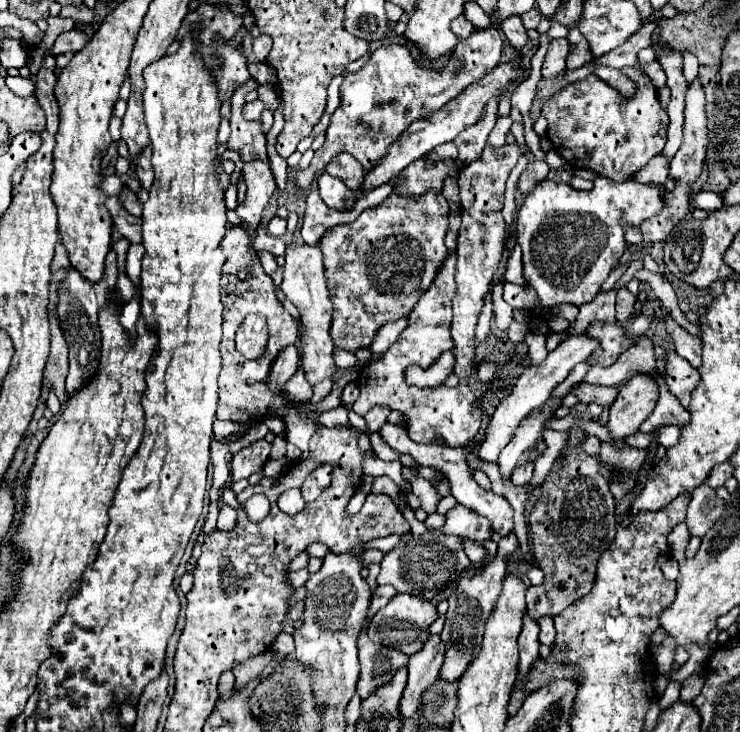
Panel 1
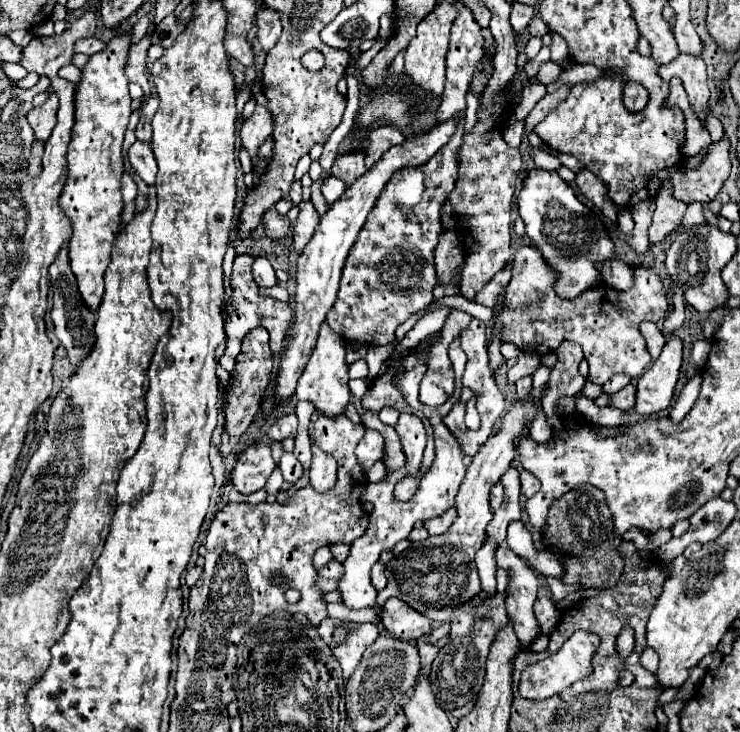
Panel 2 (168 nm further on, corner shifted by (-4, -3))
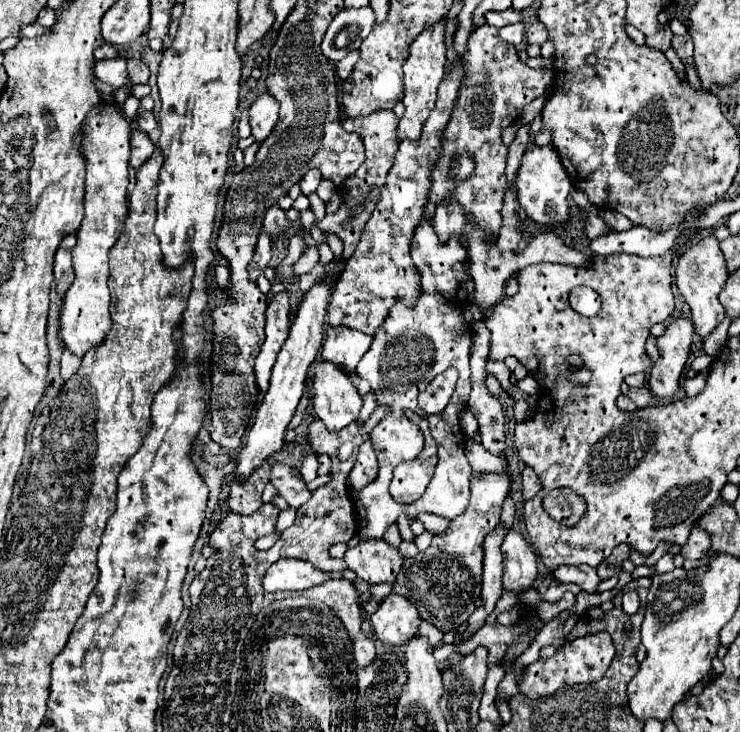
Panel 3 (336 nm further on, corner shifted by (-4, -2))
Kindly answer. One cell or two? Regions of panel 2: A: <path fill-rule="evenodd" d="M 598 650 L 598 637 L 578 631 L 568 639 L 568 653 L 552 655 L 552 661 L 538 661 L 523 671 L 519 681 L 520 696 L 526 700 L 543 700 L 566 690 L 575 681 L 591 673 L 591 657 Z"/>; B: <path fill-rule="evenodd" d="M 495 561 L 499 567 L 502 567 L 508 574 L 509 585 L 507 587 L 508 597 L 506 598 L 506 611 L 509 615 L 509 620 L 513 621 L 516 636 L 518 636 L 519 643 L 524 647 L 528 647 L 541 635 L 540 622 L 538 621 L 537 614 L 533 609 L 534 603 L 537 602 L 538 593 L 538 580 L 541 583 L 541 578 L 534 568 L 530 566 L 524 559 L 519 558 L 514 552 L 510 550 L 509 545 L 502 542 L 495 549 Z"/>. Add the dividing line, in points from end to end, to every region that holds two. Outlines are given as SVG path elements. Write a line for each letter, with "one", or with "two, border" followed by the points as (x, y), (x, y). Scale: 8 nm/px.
A: one
B: one

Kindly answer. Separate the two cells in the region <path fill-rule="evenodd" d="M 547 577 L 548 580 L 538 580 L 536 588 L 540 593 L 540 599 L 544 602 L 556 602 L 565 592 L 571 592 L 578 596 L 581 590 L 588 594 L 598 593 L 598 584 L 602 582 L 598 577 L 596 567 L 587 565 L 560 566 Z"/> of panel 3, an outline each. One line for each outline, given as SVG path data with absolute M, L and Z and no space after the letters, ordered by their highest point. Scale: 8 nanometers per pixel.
M587 565L560 566L559 569L549 574L550 578L562 583L577 584L580 589L588 594L598 593L598 584L602 582L598 577L596 567Z
M547 577L548 580L542 579L538 580L536 588L540 593L540 599L544 602L556 602L560 600L565 594L565 592L571 592L574 596L580 594L581 589L577 584L574 583L562 583L556 579Z

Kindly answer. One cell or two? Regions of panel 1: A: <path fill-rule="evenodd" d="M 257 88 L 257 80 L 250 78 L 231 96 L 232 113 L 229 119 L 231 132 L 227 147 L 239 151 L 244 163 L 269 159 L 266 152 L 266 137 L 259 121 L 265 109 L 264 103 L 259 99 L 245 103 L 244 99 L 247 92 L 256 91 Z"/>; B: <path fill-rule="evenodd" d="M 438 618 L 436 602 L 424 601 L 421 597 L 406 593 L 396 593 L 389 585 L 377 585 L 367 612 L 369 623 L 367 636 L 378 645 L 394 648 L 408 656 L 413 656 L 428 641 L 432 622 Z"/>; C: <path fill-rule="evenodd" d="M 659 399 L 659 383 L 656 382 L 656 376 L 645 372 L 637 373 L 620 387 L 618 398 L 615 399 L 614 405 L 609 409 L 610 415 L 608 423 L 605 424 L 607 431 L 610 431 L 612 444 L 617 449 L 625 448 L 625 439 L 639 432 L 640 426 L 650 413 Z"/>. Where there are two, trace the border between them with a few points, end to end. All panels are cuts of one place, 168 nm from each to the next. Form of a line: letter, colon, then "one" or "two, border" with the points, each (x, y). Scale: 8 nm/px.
A: two, border (245, 103), (242, 108), (243, 116), (248, 120), (258, 121)
B: two, border (397, 593), (383, 606), (370, 620)
C: one

